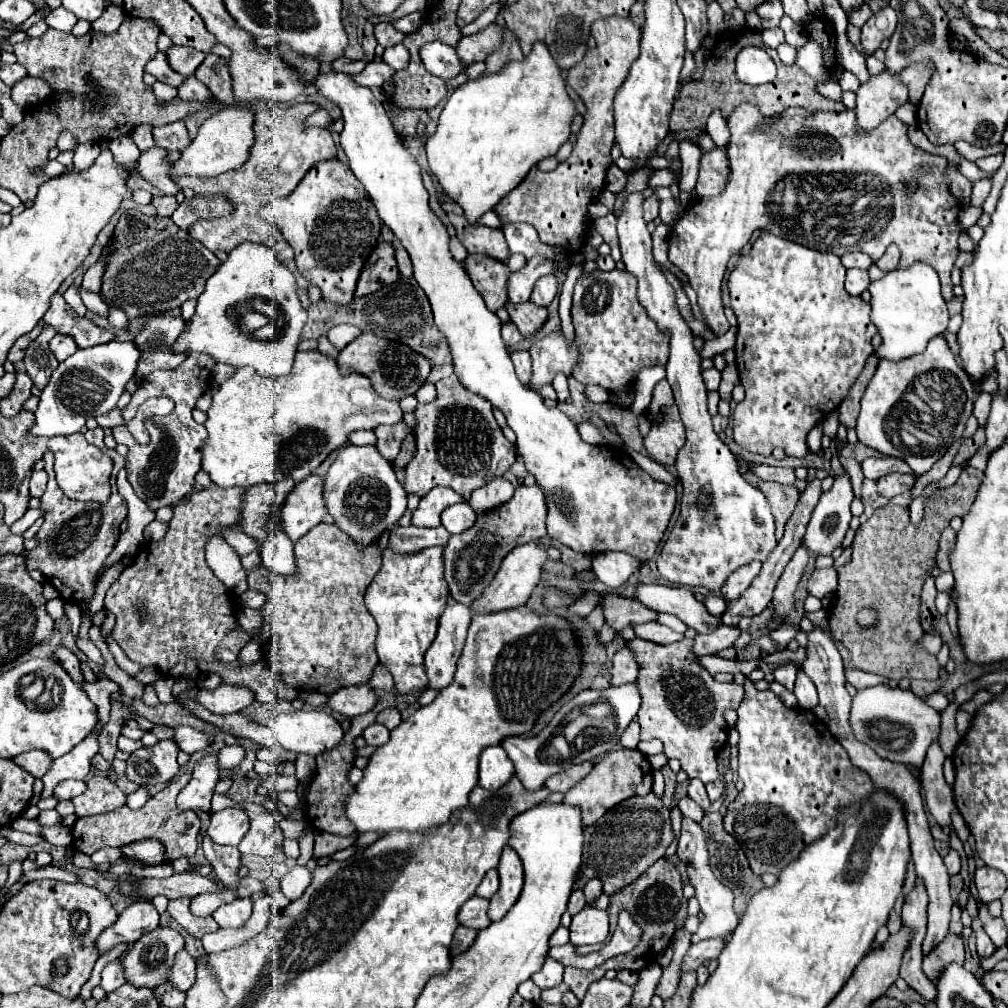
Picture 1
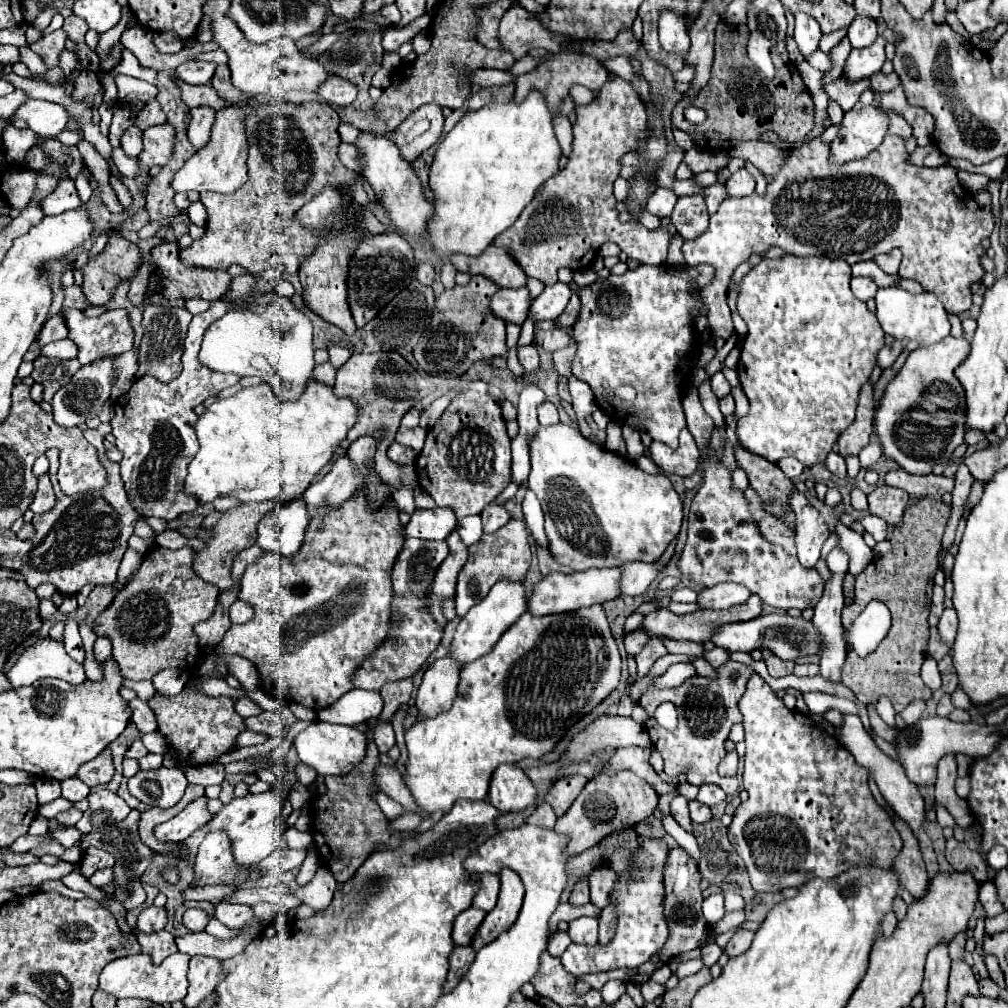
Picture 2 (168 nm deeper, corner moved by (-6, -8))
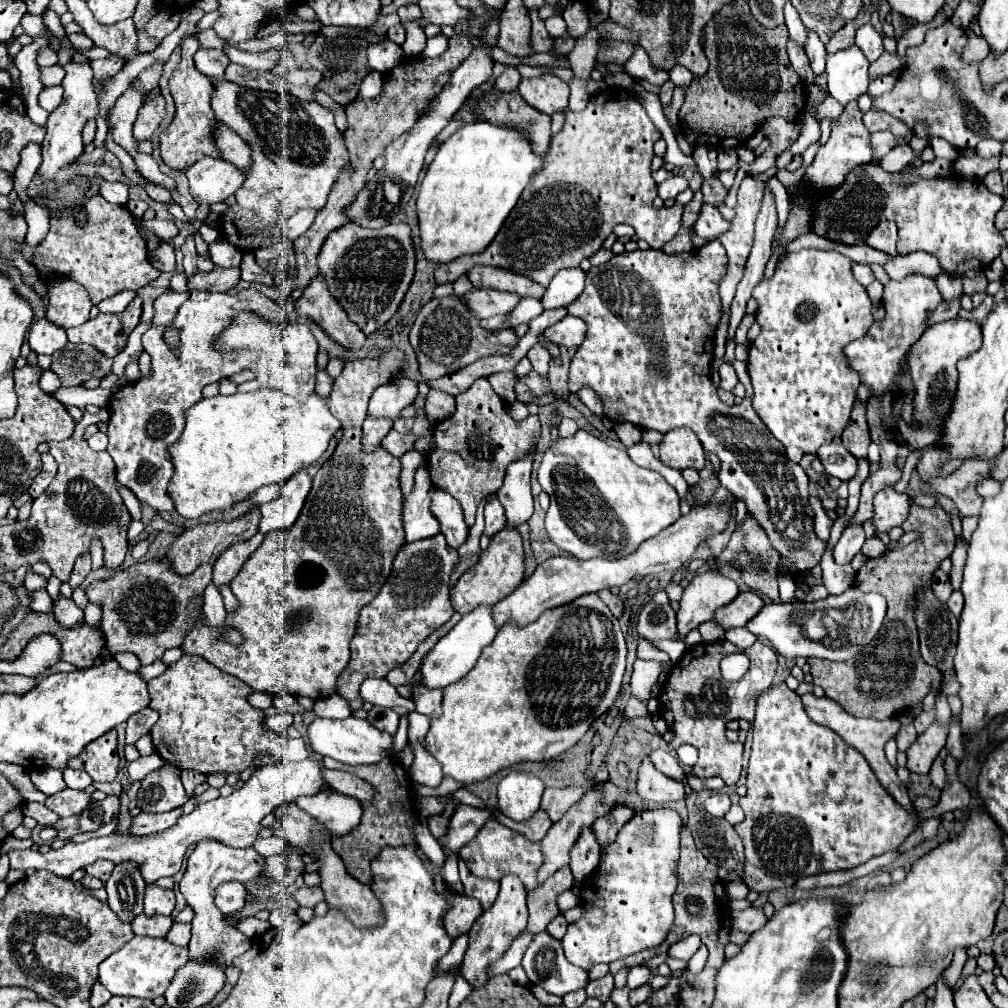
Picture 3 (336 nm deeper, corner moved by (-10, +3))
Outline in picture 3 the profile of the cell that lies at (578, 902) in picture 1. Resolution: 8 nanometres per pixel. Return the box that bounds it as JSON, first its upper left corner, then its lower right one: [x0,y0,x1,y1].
[569,828,601,882]

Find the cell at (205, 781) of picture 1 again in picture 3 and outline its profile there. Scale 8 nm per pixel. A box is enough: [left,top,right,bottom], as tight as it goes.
[129,808,181,836]

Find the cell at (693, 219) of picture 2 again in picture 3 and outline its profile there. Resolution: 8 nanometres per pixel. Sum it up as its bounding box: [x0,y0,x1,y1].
[695,204,729,242]

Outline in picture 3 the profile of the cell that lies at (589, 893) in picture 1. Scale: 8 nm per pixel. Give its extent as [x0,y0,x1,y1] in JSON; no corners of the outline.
[593,804,633,844]

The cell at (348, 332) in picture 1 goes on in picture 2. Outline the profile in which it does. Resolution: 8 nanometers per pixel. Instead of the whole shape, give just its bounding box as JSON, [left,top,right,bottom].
[329,345,353,369]

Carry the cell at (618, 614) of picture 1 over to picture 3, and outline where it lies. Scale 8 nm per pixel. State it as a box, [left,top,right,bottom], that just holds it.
[715,592,765,630]

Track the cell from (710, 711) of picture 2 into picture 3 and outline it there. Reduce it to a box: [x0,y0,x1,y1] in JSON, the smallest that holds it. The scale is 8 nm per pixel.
[659,640,777,786]

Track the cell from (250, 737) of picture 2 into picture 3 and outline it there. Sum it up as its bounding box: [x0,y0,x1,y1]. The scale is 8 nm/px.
[265,712,293,734]

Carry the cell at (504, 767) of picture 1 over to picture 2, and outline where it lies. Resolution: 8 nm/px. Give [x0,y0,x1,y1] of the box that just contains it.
[489,765,537,813]

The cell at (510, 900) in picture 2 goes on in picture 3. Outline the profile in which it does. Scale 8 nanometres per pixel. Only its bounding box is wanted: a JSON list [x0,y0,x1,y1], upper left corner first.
[461,874,527,988]

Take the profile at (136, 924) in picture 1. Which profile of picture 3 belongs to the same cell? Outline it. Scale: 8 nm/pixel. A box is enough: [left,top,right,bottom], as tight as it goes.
[145,884,175,916]

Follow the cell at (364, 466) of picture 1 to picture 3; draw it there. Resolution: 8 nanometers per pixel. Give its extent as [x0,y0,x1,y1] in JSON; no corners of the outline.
[369,378,417,420]

